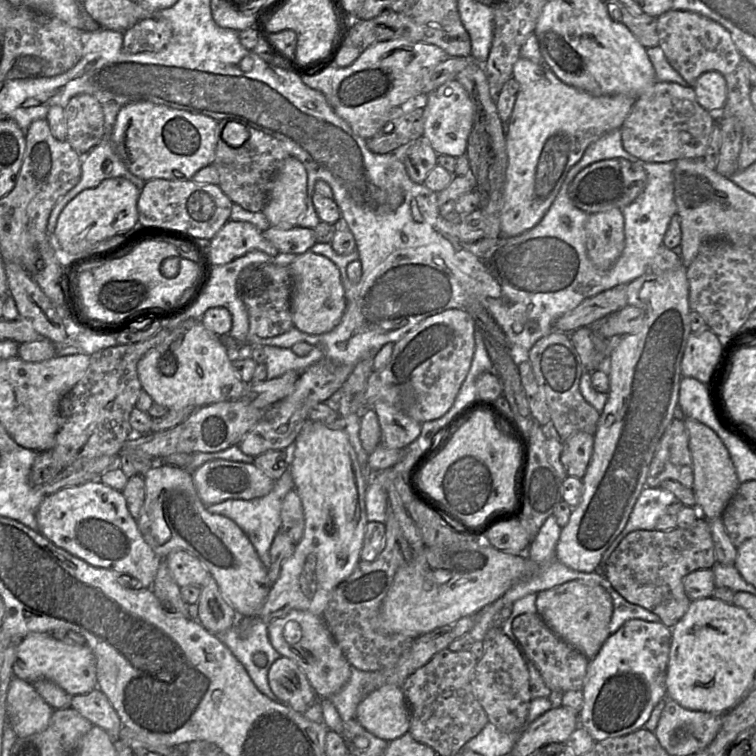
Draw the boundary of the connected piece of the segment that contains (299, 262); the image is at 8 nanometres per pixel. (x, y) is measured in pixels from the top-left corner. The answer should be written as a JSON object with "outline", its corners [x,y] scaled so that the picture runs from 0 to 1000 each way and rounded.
{"outline":[[[406,332],[381,352],[386,368],[385,413],[388,433],[410,442],[439,438],[451,425],[458,409],[458,393],[448,354],[434,341]]]}

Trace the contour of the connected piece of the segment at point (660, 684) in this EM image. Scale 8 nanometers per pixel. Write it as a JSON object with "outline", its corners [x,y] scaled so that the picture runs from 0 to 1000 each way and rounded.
{"outline":[[[833,819],[807,839],[791,865],[780,872],[770,910],[766,960],[772,962],[787,981],[852,963],[865,935],[881,923],[888,832],[876,823]]]}

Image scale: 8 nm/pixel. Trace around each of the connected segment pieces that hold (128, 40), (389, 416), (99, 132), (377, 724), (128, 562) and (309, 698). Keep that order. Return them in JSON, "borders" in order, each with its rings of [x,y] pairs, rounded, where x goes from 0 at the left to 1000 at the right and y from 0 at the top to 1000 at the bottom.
{"borders":[[[[194,21],[163,42],[161,65],[171,71],[209,69],[225,56],[228,46],[224,28]]],[[[500,530],[493,536],[504,567],[504,586],[515,594],[537,594],[554,577],[558,561],[520,536]]],[[[119,124],[95,128],[85,143],[87,187],[104,205],[114,205],[138,179],[138,152],[131,134]]],[[[508,906],[488,917],[475,930],[471,943],[484,966],[512,981],[541,967],[544,944],[528,907]]],[[[120,635],[61,655],[48,677],[50,702],[71,721],[115,743],[157,761],[167,775],[202,775],[212,738],[189,713],[160,649]]],[[[381,869],[362,874],[354,889],[354,903],[366,927],[396,943],[422,927],[403,890]]]]}

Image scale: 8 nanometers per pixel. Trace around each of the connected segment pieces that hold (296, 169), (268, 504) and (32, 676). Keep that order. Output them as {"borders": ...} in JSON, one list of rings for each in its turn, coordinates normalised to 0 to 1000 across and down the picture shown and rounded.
{"borders":[[[[382,206],[357,242],[347,282],[357,299],[392,300],[405,280],[407,230],[401,217]]],[[[382,619],[364,636],[357,652],[332,661],[302,660],[291,665],[274,668],[276,677],[302,684],[327,708],[347,746],[354,751],[357,746],[357,725],[361,713],[372,698],[372,671],[376,657],[389,647],[389,635]]],[[[40,837],[24,848],[16,882],[17,894],[45,903],[52,898],[66,899],[94,921],[114,918],[128,910],[127,872],[122,860],[112,853],[91,853],[69,843],[67,837]]]]}

